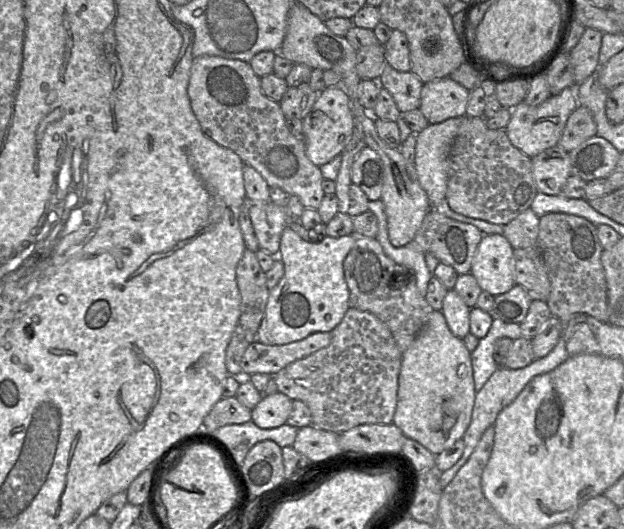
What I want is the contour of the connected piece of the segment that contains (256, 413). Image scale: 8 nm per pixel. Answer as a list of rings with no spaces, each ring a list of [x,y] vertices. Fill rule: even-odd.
[[[276,392],[264,395],[257,405],[251,409],[251,421],[263,429],[270,429],[286,423],[292,409],[292,399]]]

